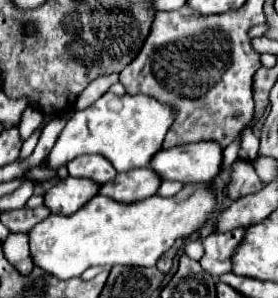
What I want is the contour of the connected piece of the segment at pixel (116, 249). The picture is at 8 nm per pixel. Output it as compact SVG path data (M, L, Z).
M186 184L176 196L164 198L164 196L150 196L144 198L140 202L132 202L132 204L124 204L124 202L116 202L108 196L94 196L92 202L88 202L82 210L78 210L76 214L64 216L64 214L50 214L50 218L46 218L44 222L36 224L32 228L32 232L28 232L30 236L30 252L32 252L32 260L36 266L40 266L42 270L54 274L56 278L68 280L74 276L80 276L86 268L90 266L116 266L116 264L124 264L124 266L154 266L158 262L158 258L172 248L172 244L178 238L190 238L194 232L198 232L208 218L218 210L218 200L216 200L216 188L212 184Z

